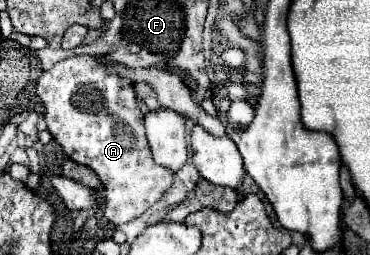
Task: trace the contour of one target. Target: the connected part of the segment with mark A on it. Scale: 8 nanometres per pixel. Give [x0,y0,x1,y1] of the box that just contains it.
[36,56,174,224]

